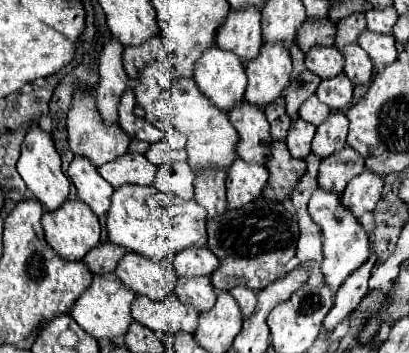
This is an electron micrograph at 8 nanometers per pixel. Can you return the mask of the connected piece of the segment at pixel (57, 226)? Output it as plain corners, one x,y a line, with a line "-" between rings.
68,199
58,209
46,211
42,215
42,227
44,227
44,233
46,233
46,241
64,259
78,261
78,259
82,259
88,253
88,249
92,249
100,241
100,223
98,223
98,217
80,199

